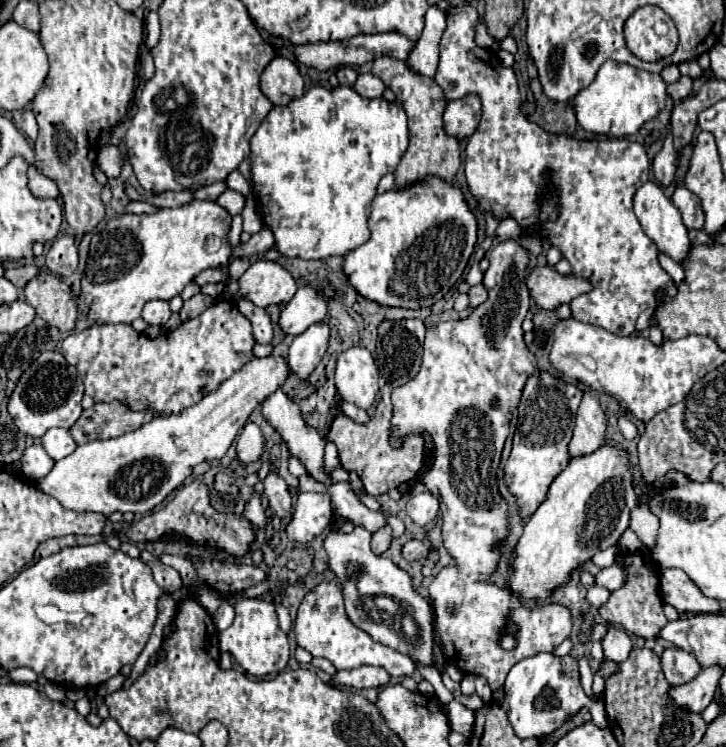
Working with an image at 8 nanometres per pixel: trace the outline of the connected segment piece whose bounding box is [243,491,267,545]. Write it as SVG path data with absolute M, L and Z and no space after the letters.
M255 491L253 495L251 495L251 499L247 501L247 505L245 505L245 513L243 513L259 531L257 531L257 541L261 543L261 545L265 545L267 543L267 539L265 539L265 533L263 533L263 529L265 529L265 509L263 509L263 505L261 505L261 493L259 491Z

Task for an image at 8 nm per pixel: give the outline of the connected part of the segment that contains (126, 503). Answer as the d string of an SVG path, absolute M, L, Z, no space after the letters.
M281 355L253 357L217 391L179 415L159 415L149 425L125 433L125 437L79 445L69 457L57 461L45 477L37 479L35 487L73 511L93 511L107 517L113 511L147 513L177 489L197 463L221 459L251 411L281 389L291 375L291 367Z

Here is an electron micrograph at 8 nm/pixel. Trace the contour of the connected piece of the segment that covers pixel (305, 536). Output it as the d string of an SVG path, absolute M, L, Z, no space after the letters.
M297 493L293 517L285 531L293 541L311 541L327 529L333 511L327 493Z

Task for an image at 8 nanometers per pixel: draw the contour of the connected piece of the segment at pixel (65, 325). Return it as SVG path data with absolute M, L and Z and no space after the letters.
M39 273L29 285L25 285L25 301L35 307L37 315L59 331L73 331L79 317L73 291L59 277L51 273Z

